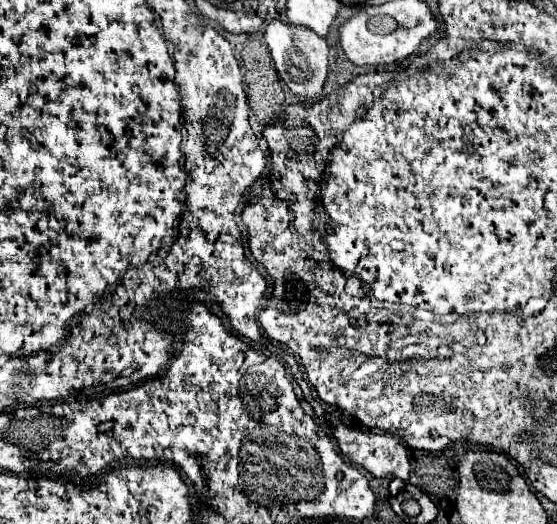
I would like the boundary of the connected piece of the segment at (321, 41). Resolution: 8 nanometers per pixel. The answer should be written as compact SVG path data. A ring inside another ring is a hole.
M270 21L264 31L266 43L272 51L272 59L276 63L276 69L280 77L288 83L288 87L302 95L308 101L316 101L322 97L322 85L326 81L326 69L328 69L328 43L324 37L318 37L318 33L312 33L312 29L304 29L300 25L282 23L282 21Z

